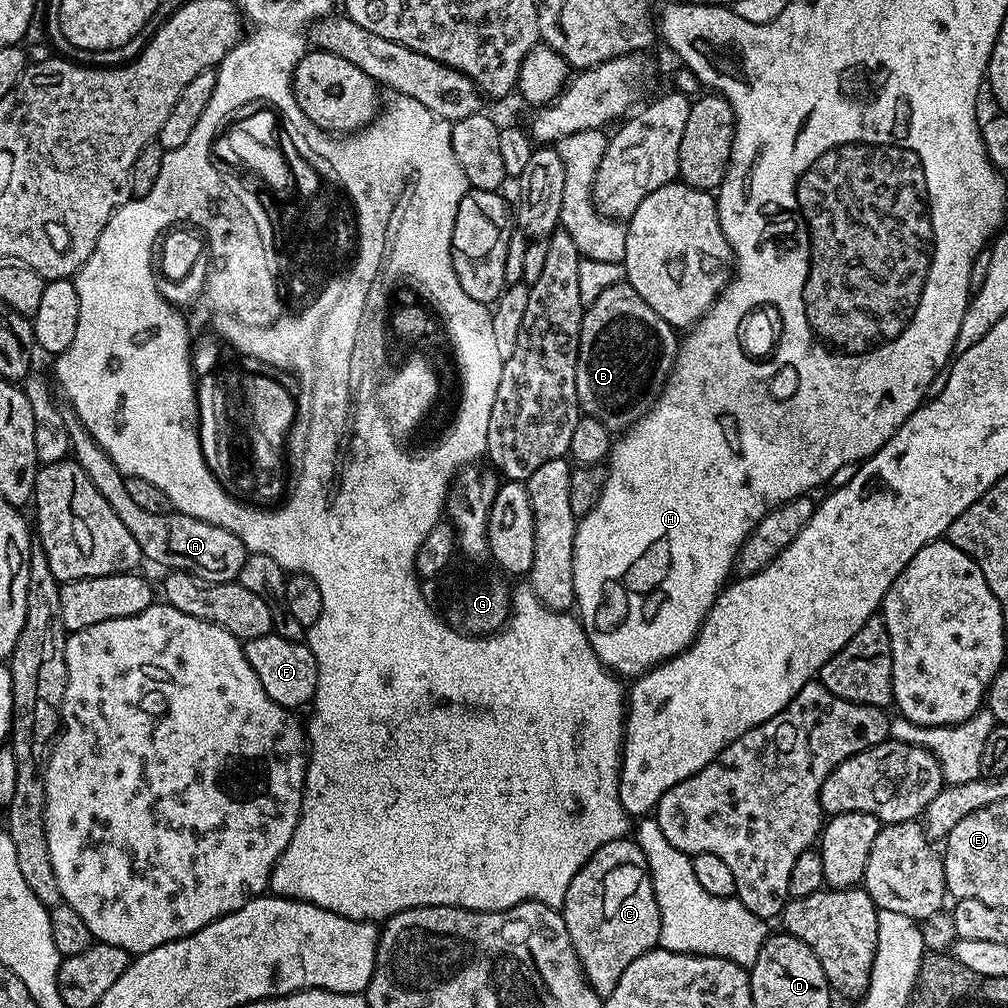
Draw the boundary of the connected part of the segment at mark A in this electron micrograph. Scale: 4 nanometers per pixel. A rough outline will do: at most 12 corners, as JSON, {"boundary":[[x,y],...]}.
{"boundary":[[83,425],[71,455],[145,559],[209,584],[239,577],[238,534],[175,510],[150,514]]}

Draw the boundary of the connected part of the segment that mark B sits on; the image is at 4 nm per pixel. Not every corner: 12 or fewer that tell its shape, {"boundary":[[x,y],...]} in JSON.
{"boundary":[[632,287],[584,309],[576,363],[599,420],[655,397],[675,363],[673,325]]}

